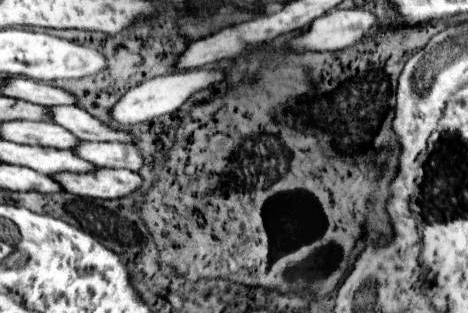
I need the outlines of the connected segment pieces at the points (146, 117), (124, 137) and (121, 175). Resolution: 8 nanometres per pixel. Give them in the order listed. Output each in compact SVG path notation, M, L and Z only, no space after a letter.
M198 69L198 71L180 71L180 73L170 73L170 75L164 75L164 77L154 77L150 81L144 81L142 85L130 89L110 111L110 117L112 121L118 125L118 127L130 127L130 125L138 125L138 123L144 123L144 121L150 121L150 119L156 119L160 115L168 115L168 113L174 113L180 109L180 105L196 91L200 89L206 89L208 85L214 85L218 81L224 79L224 73L218 73L218 71L204 71L204 69Z
M56 105L50 107L50 121L68 129L78 139L86 141L122 141L132 143L132 137L120 129L112 129L100 123L96 117L86 113L76 105Z
M98 167L90 173L54 173L50 175L64 191L76 193L78 197L116 199L126 197L142 185L142 177L128 169Z

